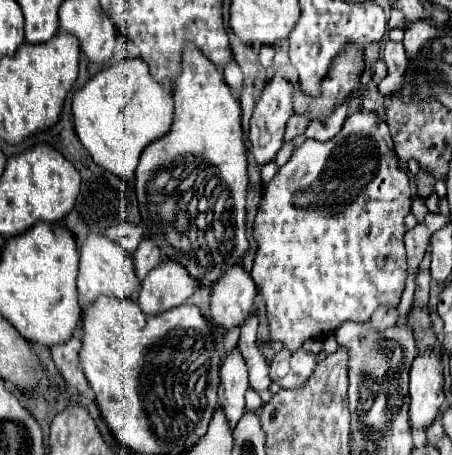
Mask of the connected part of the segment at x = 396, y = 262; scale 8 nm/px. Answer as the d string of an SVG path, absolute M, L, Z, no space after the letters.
M369 111L351 113L345 119L343 129L333 139L325 143L307 139L303 145L299 145L293 151L293 157L279 169L279 173L267 185L263 199L259 201L257 219L255 219L255 239L259 243L259 251L257 251L255 265L253 265L253 281L257 283L257 289L261 297L265 299L271 341L281 341L287 349L295 351L307 339L323 339L347 321L357 321L357 323L369 321L369 317L379 305L397 305L403 293L405 277L407 277L407 253L405 253L405 243L403 243L407 229L403 225L403 219L409 211L411 211L411 187L409 187L407 171L399 167L399 159L393 153L393 143L391 143L387 123L381 121L375 113L369 113Z

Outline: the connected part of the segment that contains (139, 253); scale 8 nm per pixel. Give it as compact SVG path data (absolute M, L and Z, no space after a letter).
M143 239L137 247L137 251L133 253L133 263L135 263L137 277L143 279L159 261L161 261L159 247L151 239Z

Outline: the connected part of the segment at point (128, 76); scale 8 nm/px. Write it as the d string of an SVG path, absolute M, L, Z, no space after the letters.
M123 59L121 63L99 71L75 93L73 121L79 141L93 161L123 179L131 179L143 149L153 139L171 131L173 95L151 79L143 59Z

